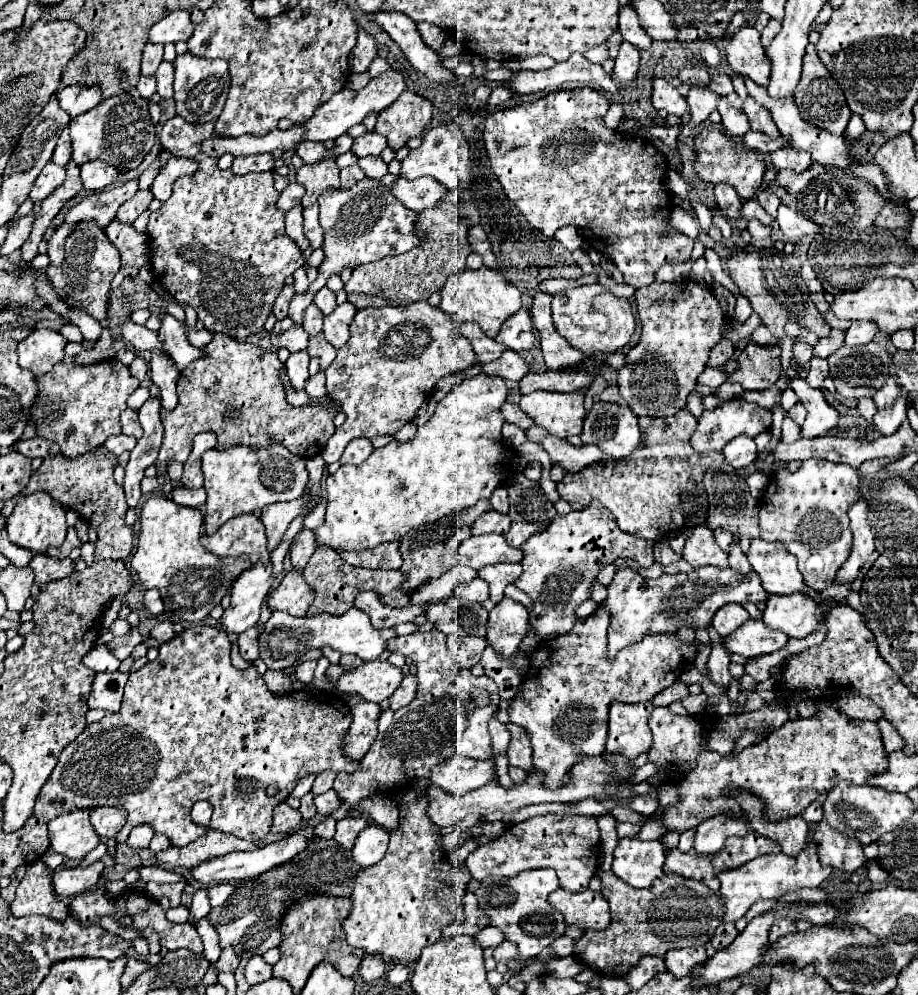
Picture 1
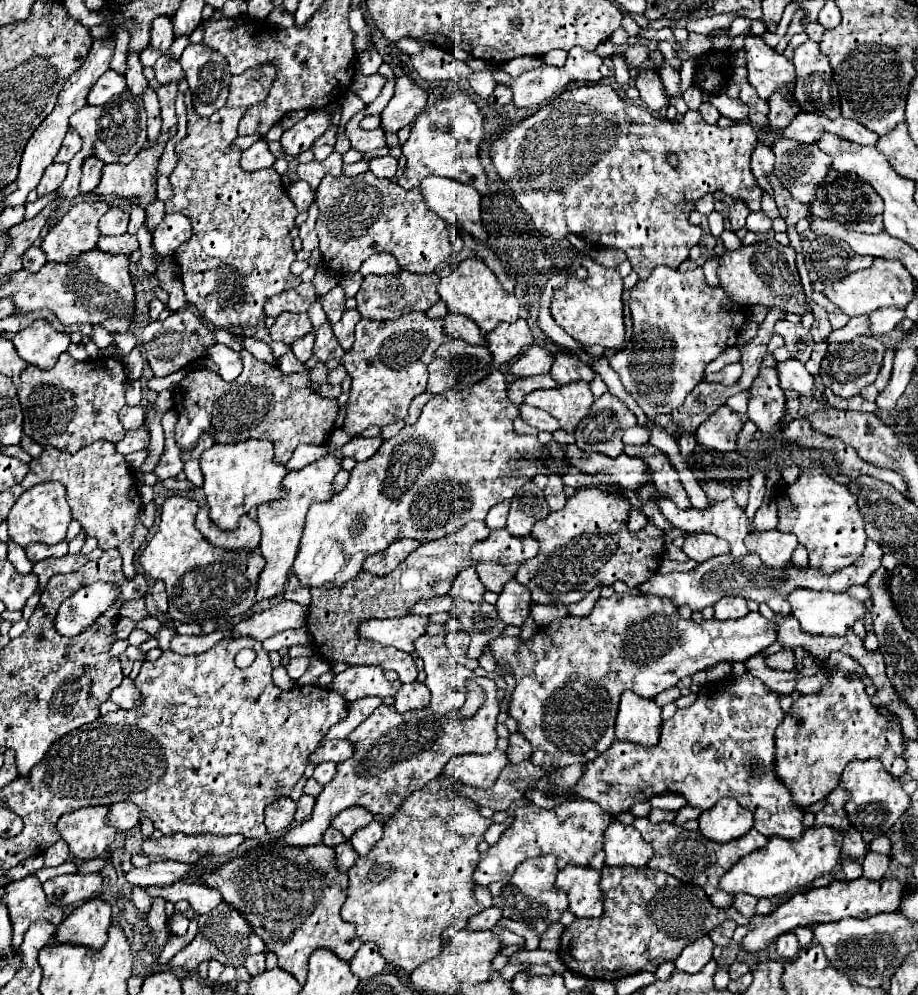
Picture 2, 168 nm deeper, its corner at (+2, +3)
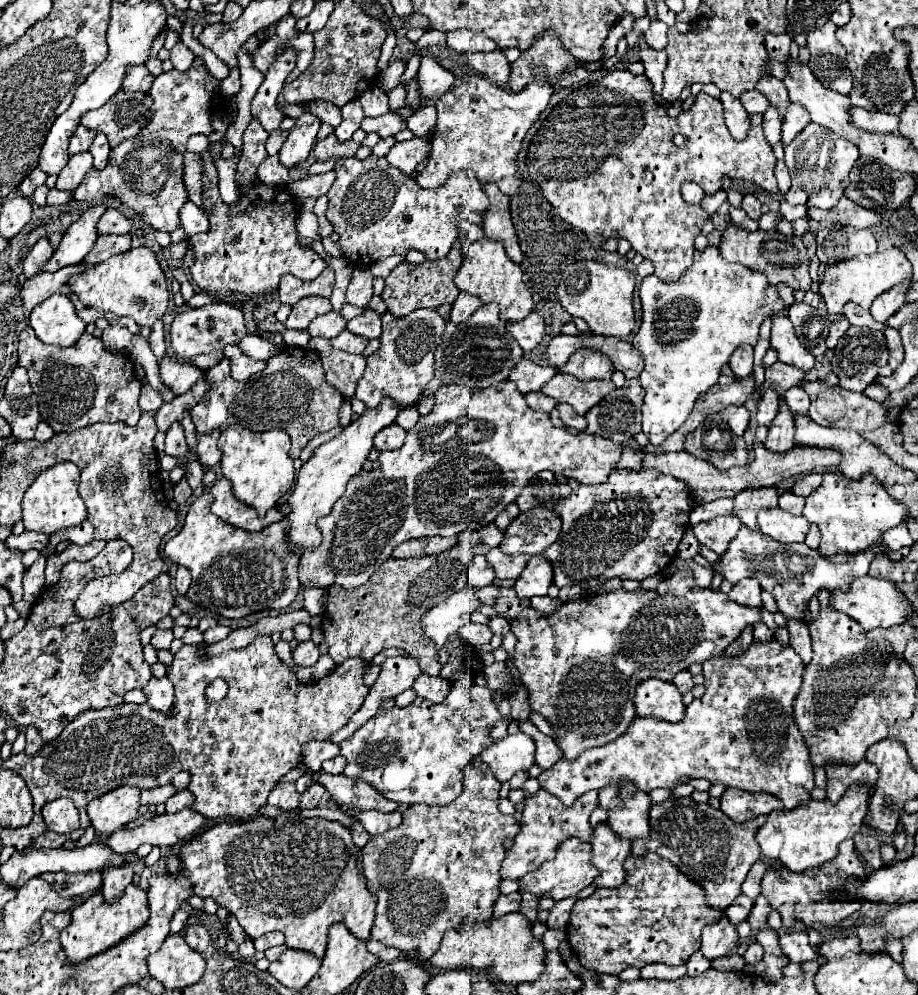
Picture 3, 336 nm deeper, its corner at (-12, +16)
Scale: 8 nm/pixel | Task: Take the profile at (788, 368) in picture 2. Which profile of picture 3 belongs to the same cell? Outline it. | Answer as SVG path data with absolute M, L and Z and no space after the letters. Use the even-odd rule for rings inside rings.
M774 316L770 344L776 348L780 362L790 364L802 372L810 372L814 368L814 356L806 352L806 348L798 342L788 316Z

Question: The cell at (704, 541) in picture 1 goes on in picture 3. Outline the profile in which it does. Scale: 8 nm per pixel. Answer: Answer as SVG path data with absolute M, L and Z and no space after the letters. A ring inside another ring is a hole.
M718 516L708 522L700 522L694 526L694 536L700 544L714 550L716 554L724 554L730 540L738 534L740 522L734 516Z

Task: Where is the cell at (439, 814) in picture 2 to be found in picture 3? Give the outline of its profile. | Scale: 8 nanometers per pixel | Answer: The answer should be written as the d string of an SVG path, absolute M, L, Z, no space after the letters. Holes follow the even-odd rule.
M474 758L464 770L462 794L446 806L408 806L398 828L372 836L362 848L362 868L368 890L376 896L376 920L372 926L374 940L386 946L394 946L402 952L418 950L424 958L432 958L440 946L446 930L456 928L462 922L490 920L494 900L500 896L500 864L504 860L504 838L514 838L520 830L512 816L504 816L498 810L500 782L494 778L488 766Z

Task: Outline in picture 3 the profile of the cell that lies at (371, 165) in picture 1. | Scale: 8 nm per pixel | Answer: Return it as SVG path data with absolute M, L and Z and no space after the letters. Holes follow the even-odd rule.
M412 138L408 142L396 142L390 152L386 154L386 160L400 168L404 174L412 174L416 166L428 158L430 142L426 138Z

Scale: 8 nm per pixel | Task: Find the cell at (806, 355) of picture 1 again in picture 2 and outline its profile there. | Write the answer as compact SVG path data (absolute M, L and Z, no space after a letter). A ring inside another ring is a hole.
M784 319L784 321L778 321L778 323L776 323L774 331L784 337L786 349L790 351L790 357L792 357L792 359L798 359L800 363L806 363L806 361L810 359L814 341L812 341L812 337L810 337L808 327Z

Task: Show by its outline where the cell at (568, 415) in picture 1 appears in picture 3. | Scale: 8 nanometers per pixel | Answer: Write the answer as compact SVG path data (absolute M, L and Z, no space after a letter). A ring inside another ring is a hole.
M558 372L546 386L542 386L542 392L556 402L570 404L578 414L586 414L592 406L596 406L604 396L608 396L616 386L610 380L598 380L598 382L582 382L576 376Z

